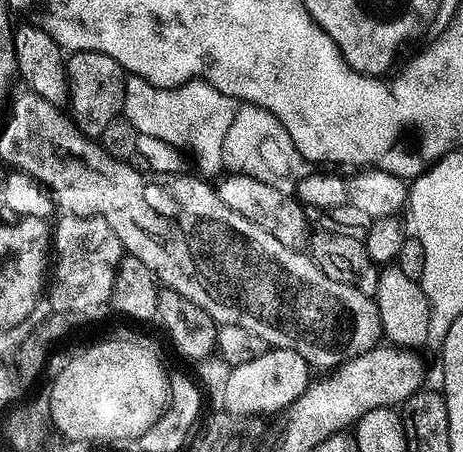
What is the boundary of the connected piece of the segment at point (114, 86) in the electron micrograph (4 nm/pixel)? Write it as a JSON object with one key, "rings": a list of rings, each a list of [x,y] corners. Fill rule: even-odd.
{"rings":[[[74,52],[67,57],[68,98],[70,115],[76,128],[84,136],[98,138],[112,120],[124,110],[124,82],[126,73],[110,54],[101,52]]]}

